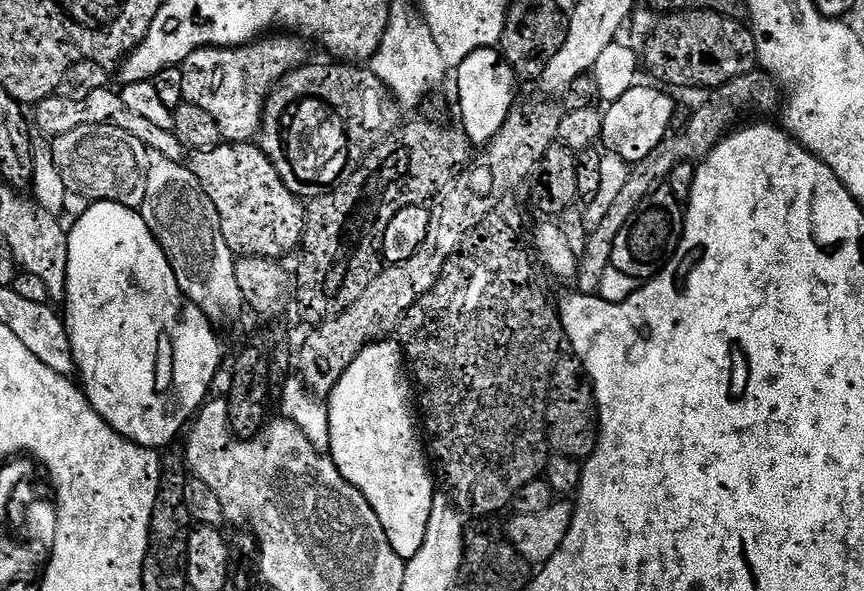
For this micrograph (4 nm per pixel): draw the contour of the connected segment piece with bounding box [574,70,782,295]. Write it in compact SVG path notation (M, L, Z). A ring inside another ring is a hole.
M753 70L747 72L744 76L734 78L728 84L723 84L721 88L715 89L709 96L712 97L709 98L708 104L702 105L689 118L688 125L681 132L673 131L665 136L662 142L658 142L658 146L654 146L654 150L650 150L650 154L646 154L646 158L642 158L637 164L631 165L626 186L623 187L602 222L590 232L588 249L585 250L584 254L582 252L579 257L579 271L576 273L574 284L580 294L594 295L601 291L600 283L603 282L604 275L610 272L612 268L614 242L617 240L619 232L622 231L622 226L626 226L626 222L630 222L630 214L634 214L637 206L655 188L661 187L662 182L667 181L664 179L679 164L684 164L687 160L699 162L707 158L716 149L716 145L724 139L729 129L733 127L731 124L743 112L750 111L752 107L761 108L762 111L768 112L776 103L779 105L782 100L782 92L776 81L763 70Z

